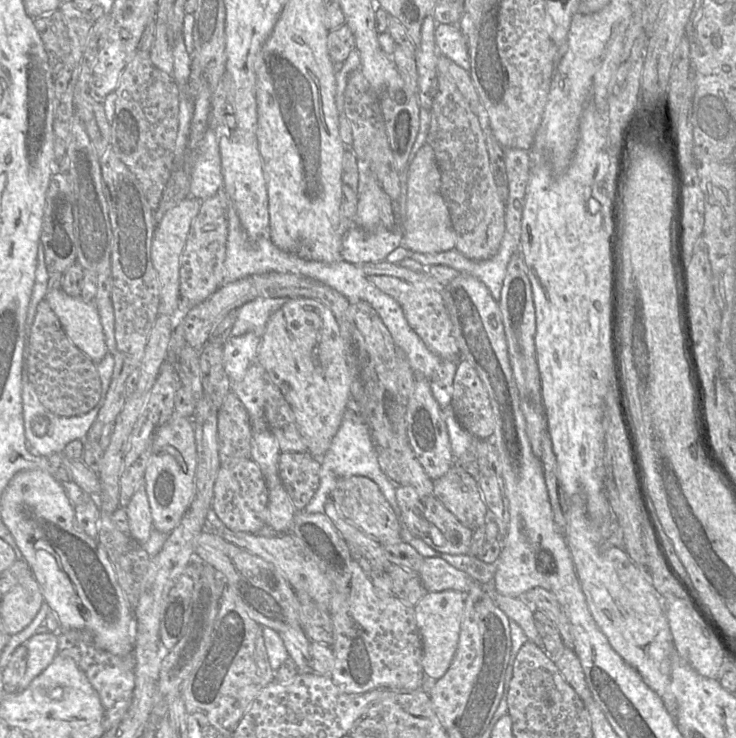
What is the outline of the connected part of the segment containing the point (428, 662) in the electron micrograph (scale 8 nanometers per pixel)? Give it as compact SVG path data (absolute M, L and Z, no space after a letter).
M456 590L426 591L414 606L417 628L423 645L422 667L426 677L437 680L449 668L457 649L464 607L464 593Z

